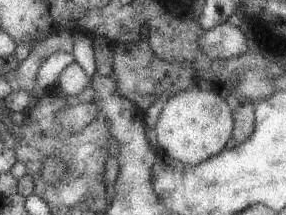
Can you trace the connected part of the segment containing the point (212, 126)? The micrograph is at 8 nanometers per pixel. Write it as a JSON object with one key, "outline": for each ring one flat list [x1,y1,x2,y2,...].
{"outline":[[198,84,172,93,163,102,154,128,157,150,189,165,197,165,223,151,227,139,232,137,233,110,218,93]]}

